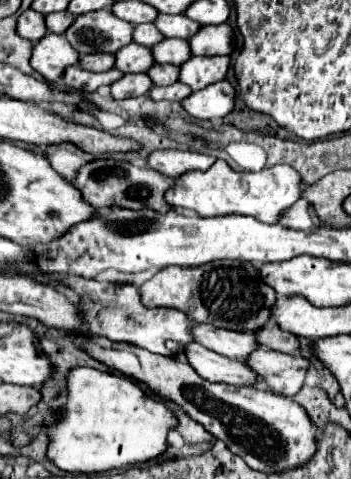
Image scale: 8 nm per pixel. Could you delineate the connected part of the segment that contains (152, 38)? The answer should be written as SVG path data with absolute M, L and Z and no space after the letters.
M137 24L133 28L133 42L137 44L151 46L151 44L157 44L159 40L163 40L163 34L159 34L159 30L153 24Z

